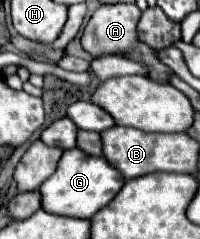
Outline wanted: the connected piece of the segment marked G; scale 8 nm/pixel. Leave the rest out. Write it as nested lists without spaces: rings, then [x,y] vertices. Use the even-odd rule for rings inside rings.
[[[79,148],[65,150],[59,158],[55,174],[39,186],[41,208],[57,216],[89,220],[97,210],[101,210],[105,204],[113,200],[113,196],[121,190],[123,182],[123,176],[115,168],[111,168],[105,158],[87,156]]]

